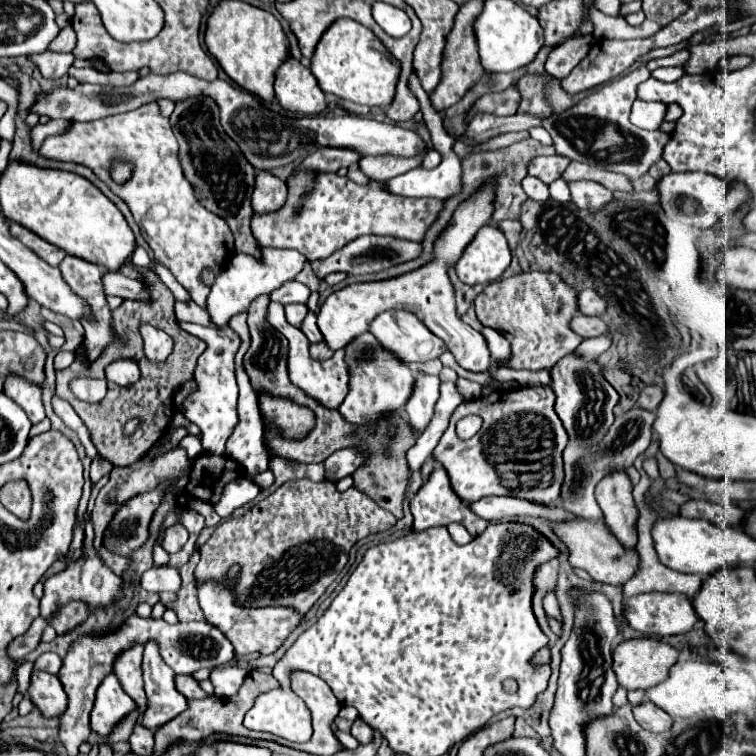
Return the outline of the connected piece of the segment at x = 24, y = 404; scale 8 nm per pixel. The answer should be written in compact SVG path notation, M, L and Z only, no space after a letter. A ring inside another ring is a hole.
M8 377L4 385L4 393L8 393L8 397L12 397L12 401L16 401L16 405L24 409L24 413L28 413L32 425L40 423L46 417L40 387L24 381L22 377Z

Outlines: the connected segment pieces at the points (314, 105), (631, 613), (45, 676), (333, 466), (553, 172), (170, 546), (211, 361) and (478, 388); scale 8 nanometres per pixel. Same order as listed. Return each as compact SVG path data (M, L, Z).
M292 57L278 67L274 91L280 105L296 115L318 115L326 107L324 91L318 87L310 69Z
M650 591L650 593L640 593L640 595L632 595L626 597L622 601L624 609L624 617L628 621L628 625L644 635L658 635L658 637L666 637L666 635L678 635L678 633L686 633L694 627L696 623L696 613L694 607L690 603L690 599L682 593L658 593L658 591Z
M32 671L28 695L46 717L60 717L66 711L68 697L56 675L46 671Z
M340 449L336 453L332 453L326 461L326 481L340 481L342 477L354 473L366 459L368 455L362 453L362 449Z
M552 155L552 157L538 157L530 163L528 173L532 177L538 177L542 183L550 185L552 181L560 179L560 175L564 173L564 169L568 167L570 159L564 155Z
M172 525L166 529L162 547L166 549L166 553L178 553L186 541L188 541L188 531L184 529L184 525Z
M176 321L176 323L180 323L180 329L188 331L190 335L200 337L200 339L206 343L206 349L204 349L204 353L198 357L198 363L196 363L196 369L194 369L194 383L196 383L196 389L184 399L184 403L176 405L176 411L180 411L188 421L196 423L196 425L202 429L202 447L204 447L204 451L210 451L210 453L214 453L214 455L226 455L226 441L228 441L228 437L232 435L234 427L238 425L238 411L236 411L238 385L236 385L236 373L234 373L234 357L236 357L236 351L238 351L238 347L240 347L240 337L238 337L230 327L212 329L212 327L202 327L202 325L182 323L182 321Z
M458 379L458 391L466 397L466 399L476 399L482 393L482 385L480 383L472 383L468 379Z

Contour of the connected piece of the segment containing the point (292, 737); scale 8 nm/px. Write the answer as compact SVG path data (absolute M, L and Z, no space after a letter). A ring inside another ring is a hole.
M280 681L280 683L282 683L282 689L274 689L274 691L268 691L258 697L254 707L244 717L244 727L252 729L252 731L272 733L276 737L282 737L282 739L288 739L294 743L306 743L312 737L310 711L304 705L304 701L292 693L290 681Z

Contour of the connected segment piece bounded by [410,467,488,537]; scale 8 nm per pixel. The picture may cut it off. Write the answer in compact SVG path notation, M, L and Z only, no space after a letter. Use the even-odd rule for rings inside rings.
M442 467L434 469L432 475L430 475L430 479L428 479L428 481L420 487L420 491L412 497L410 509L412 509L412 515L414 515L414 529L416 529L416 531L426 531L426 529L430 529L430 527L448 525L448 523L454 523L454 521L456 521L456 523L462 523L472 537L478 537L478 535L488 527L488 521L484 521L482 517L474 515L474 513L470 511L470 507L468 507L466 503L462 503L462 499L452 491L450 479L448 479L448 475L444 473Z

